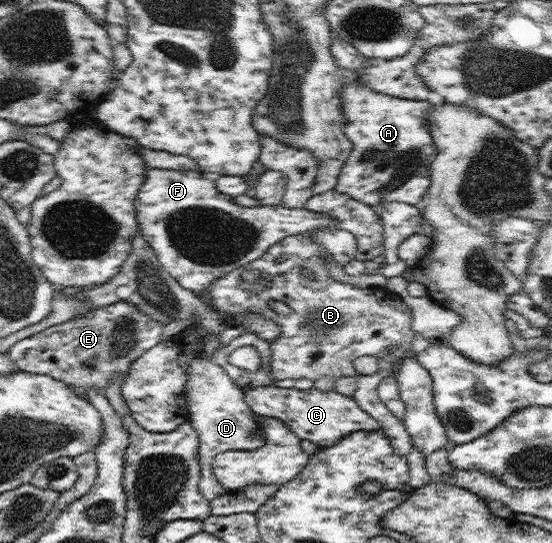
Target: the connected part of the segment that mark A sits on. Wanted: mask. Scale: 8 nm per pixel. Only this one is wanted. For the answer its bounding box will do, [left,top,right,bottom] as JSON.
[335,81,437,207]

